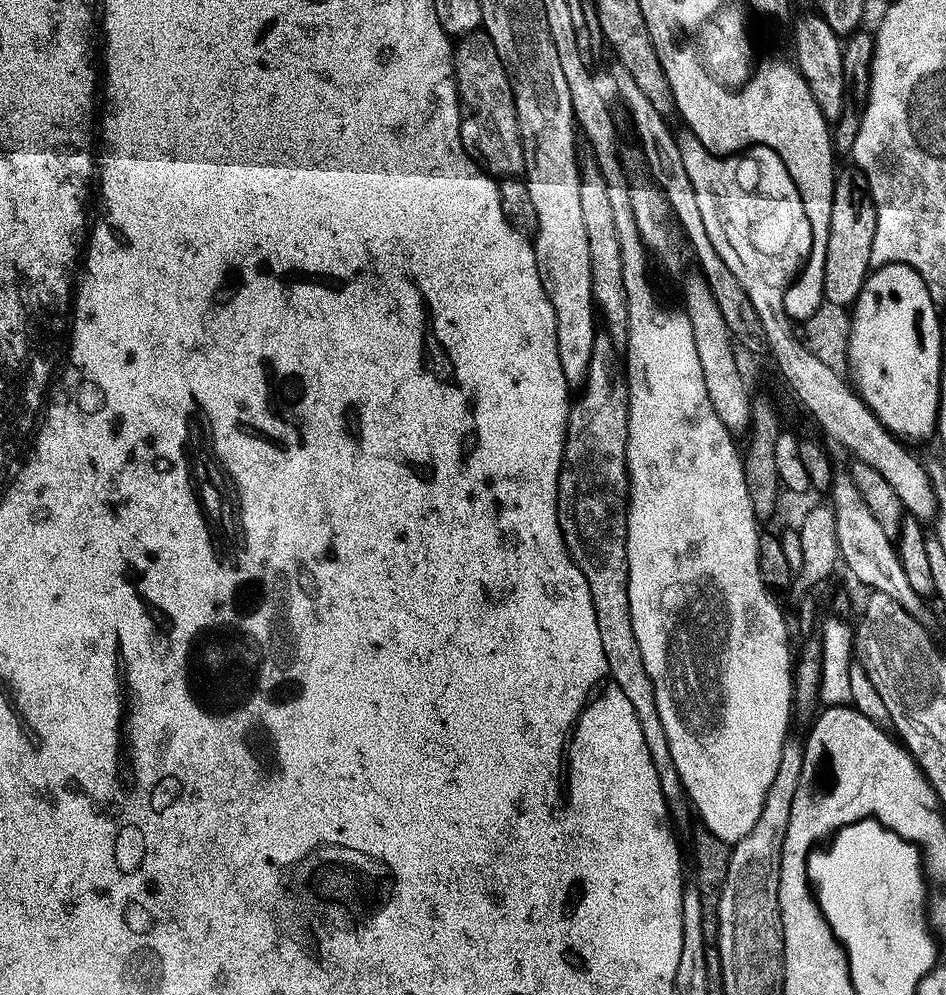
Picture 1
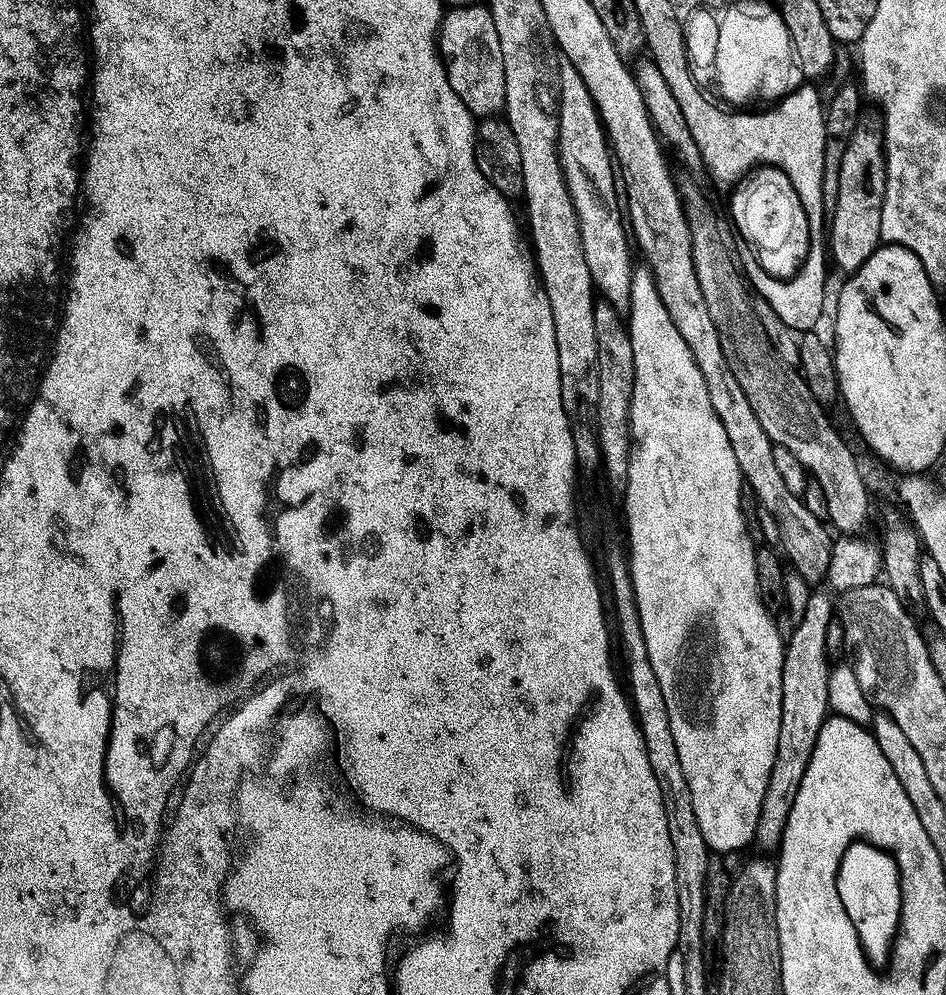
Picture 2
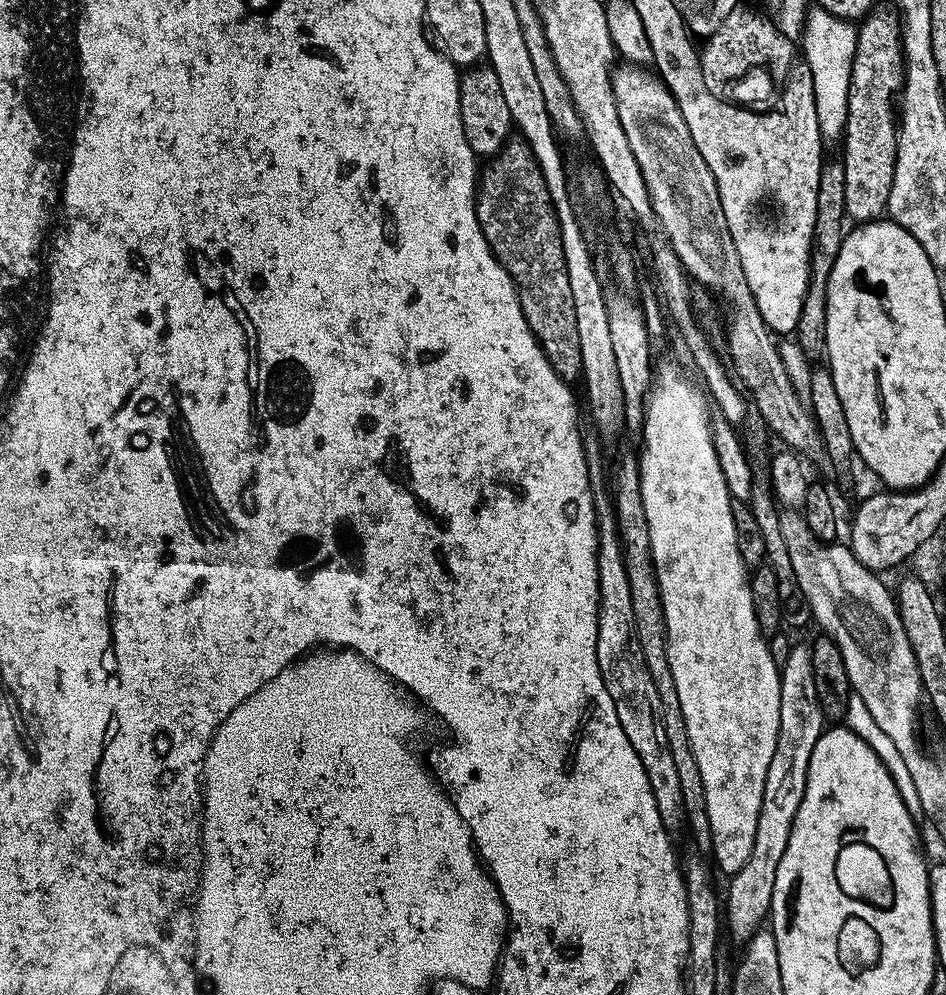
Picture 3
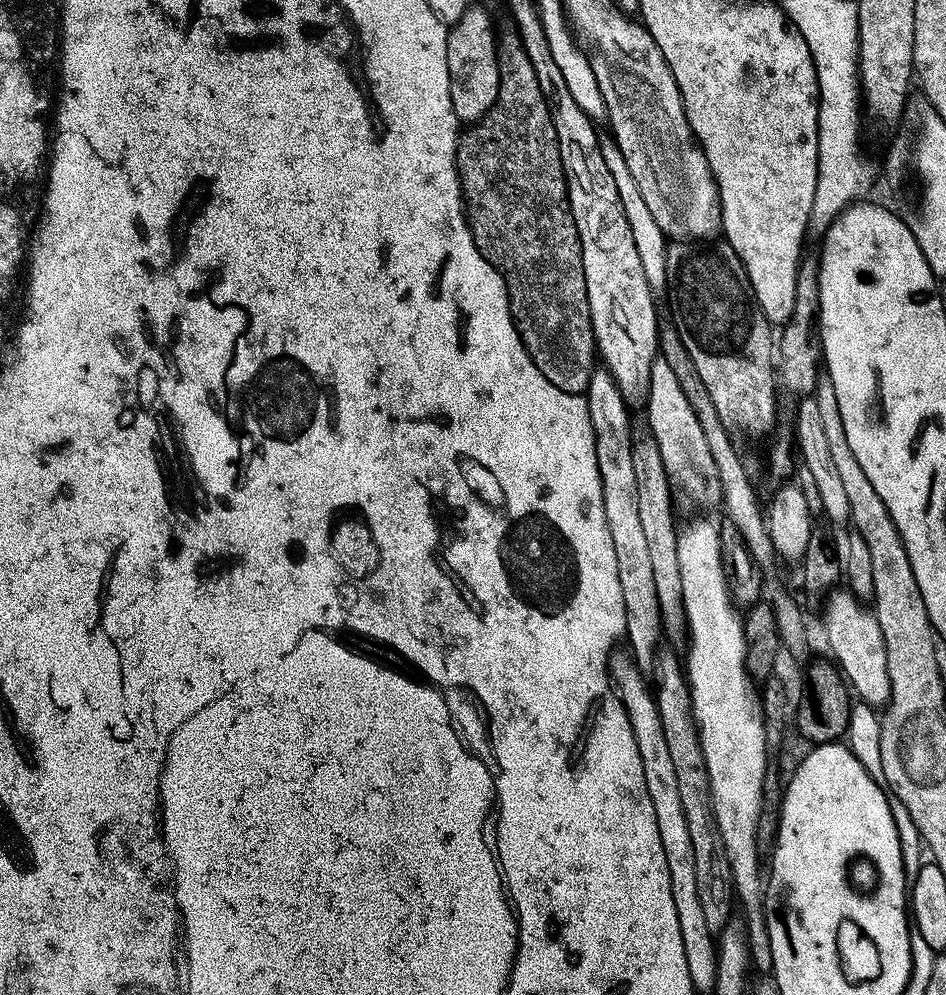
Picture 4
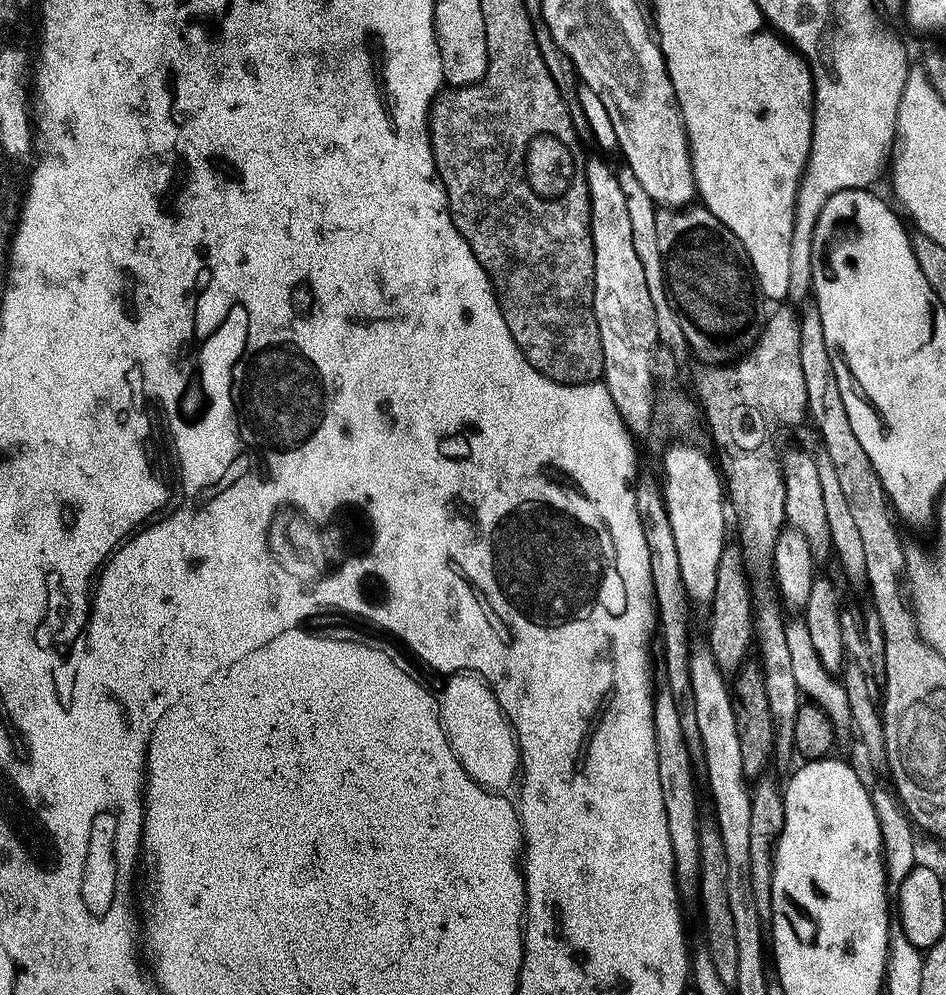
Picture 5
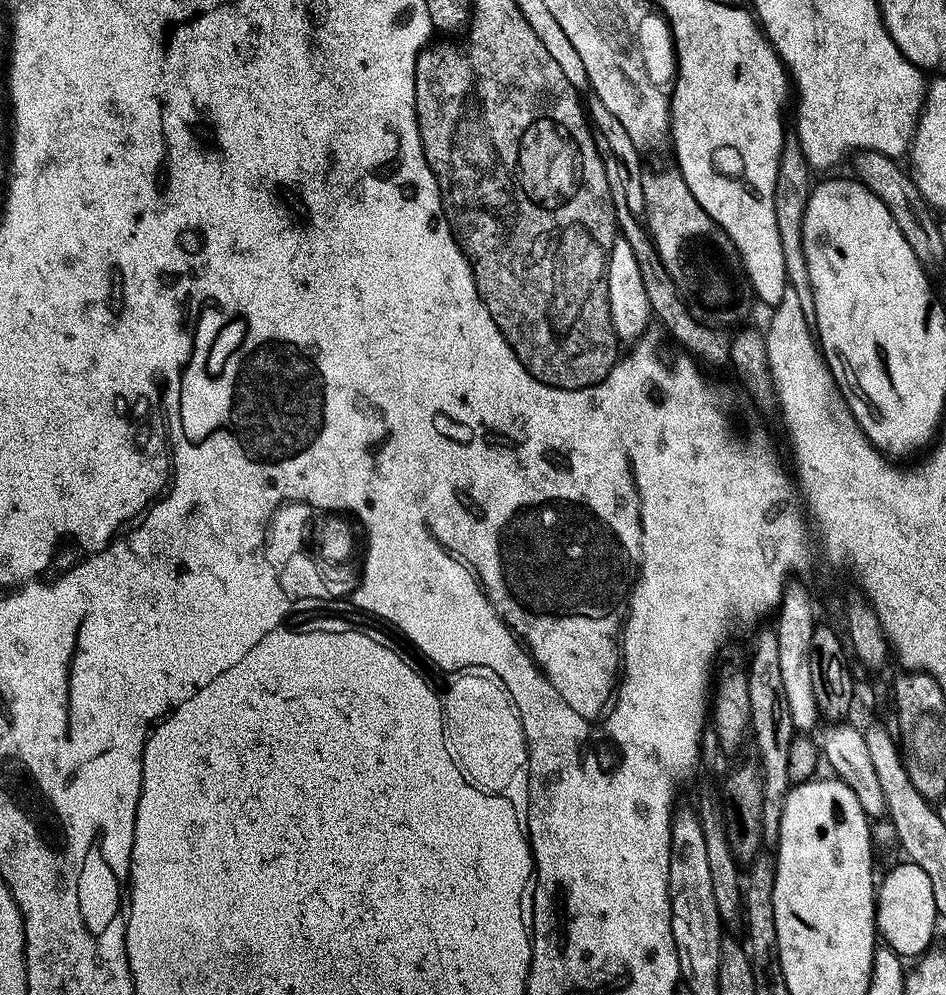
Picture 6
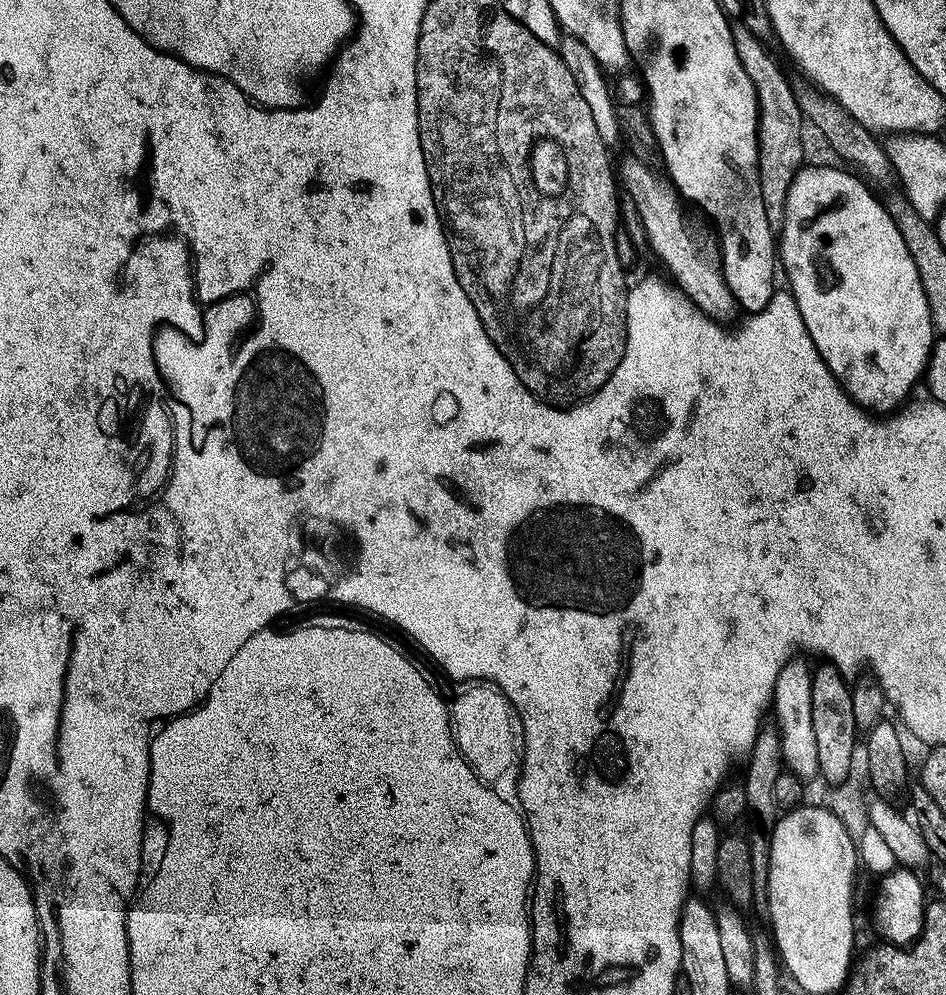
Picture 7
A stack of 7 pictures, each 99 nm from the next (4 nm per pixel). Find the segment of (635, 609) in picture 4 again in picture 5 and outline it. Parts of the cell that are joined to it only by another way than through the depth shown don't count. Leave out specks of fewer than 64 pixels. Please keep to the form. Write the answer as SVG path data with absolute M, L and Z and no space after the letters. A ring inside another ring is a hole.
M666 686L655 689L652 697L654 706L654 738L658 754L658 786L662 786L662 806L666 806L666 830L670 830L670 846L674 856L676 887L679 895L697 895L700 887L700 859L698 858L698 838L701 823L696 822L696 788L692 785L694 769L683 741L679 708Z

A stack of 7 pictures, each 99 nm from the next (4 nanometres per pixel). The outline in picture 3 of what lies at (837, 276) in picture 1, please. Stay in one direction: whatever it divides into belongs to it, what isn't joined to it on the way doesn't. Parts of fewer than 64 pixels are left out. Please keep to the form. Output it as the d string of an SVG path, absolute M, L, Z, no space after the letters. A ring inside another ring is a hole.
M873 9L857 29L854 62L851 64L850 90L847 94L848 113L842 137L844 153L844 185L846 186L846 216L852 222L867 222L885 215L890 186L894 182L898 135L898 107L903 95L905 66L903 31L899 15L893 10Z

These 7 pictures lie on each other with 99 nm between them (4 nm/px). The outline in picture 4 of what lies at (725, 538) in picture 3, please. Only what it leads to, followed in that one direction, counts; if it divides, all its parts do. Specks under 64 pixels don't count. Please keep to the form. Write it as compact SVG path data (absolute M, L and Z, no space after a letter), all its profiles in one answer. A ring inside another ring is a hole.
M696 520L693 524L686 525L677 538L677 554L682 576L682 616L683 619L688 619L688 636L692 639L692 645L688 648L688 660L686 656L686 675L688 688L692 691L692 713L696 719L696 729L700 732L700 746L710 778L712 813L722 834L722 846L726 846L726 858L730 862L735 895L739 903L740 900L744 903L744 914L748 918L748 955L755 967L757 964L758 967L768 970L772 966L772 955L770 934L764 917L766 880L763 875L760 877L759 859L762 853L756 848L756 827L762 813L760 806L766 802L764 775L770 759L766 750L762 696L744 665L744 622L741 613L736 613L738 608L729 591L729 573L726 571L726 561L721 552L719 527L708 520Z

